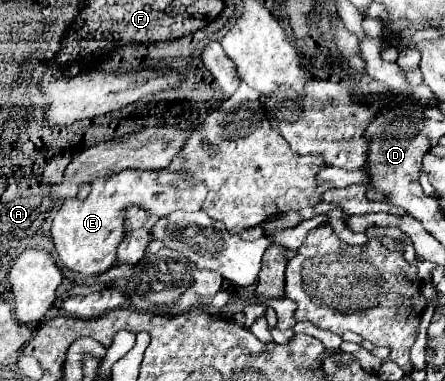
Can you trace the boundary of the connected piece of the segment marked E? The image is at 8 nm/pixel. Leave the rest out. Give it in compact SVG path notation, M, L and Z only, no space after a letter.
M123 170L115 176L107 178L97 178L91 182L91 194L87 200L77 200L69 198L63 202L61 210L53 218L51 226L51 236L55 242L55 250L63 262L73 272L79 272L83 276L99 276L113 268L117 264L117 248L123 240L123 220L125 220L126 208L129 204L139 204L143 210L155 216L169 216L173 210L185 210L185 212L195 212L201 210L201 204L205 202L207 190L203 190L203 182L191 182L189 188L175 188L175 186L161 186L157 184L157 172L151 170Z

